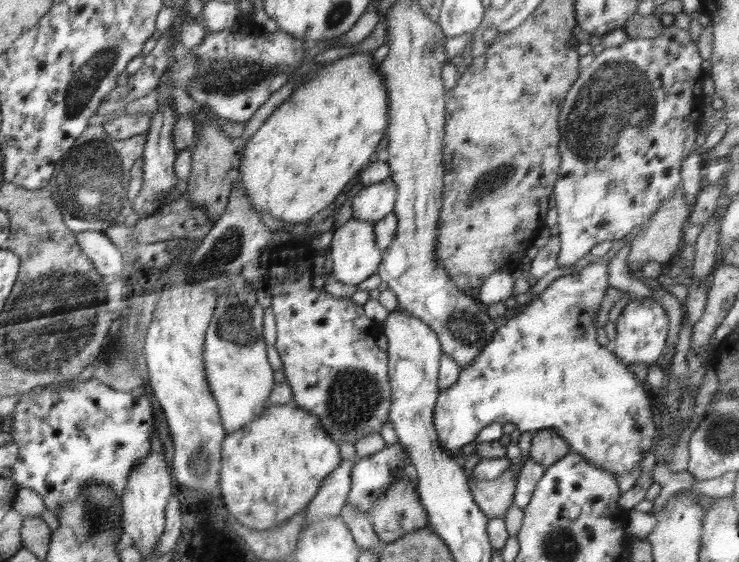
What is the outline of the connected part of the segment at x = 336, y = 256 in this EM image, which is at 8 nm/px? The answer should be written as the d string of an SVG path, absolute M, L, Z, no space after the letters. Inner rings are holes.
M352 217L342 226L336 226L333 230L334 238L329 247L328 256L332 258L332 273L338 282L345 285L358 285L364 282L372 274L376 274L382 262L383 252L377 246L377 237L374 233L373 222L357 220Z

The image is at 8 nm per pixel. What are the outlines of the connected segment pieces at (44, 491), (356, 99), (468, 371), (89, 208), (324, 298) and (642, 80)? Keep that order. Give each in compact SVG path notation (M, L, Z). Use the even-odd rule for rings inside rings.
M74 381L74 386L64 387L64 390L44 388L40 394L28 391L18 395L12 415L10 434L19 446L16 463L11 466L12 480L17 486L38 492L45 507L51 510L56 518L62 505L71 504L73 498L80 493L80 487L88 479L96 479L100 485L114 491L114 495L121 499L124 485L128 481L130 469L136 461L142 461L150 453L154 430L154 413L150 398L146 395L135 397L131 392L112 389L108 385L97 381Z
M372 52L350 53L333 63L328 63L292 91L270 115L256 134L246 142L237 156L233 185L240 185L256 211L266 211L287 223L310 221L316 212L324 210L342 193L344 186L356 177L360 169L369 164L388 124L387 85L382 83L379 65L372 59Z
M595 260L583 270L563 275L554 280L538 298L526 304L526 307L517 316L507 319L505 325L500 325L496 329L496 332L494 332L494 338L482 348L482 351L471 361L471 364L467 368L460 371L460 376L456 379L456 382L452 386L440 391L436 400L436 406L434 406L433 421L438 441L446 449L446 453L450 453L452 457L456 456L458 452L462 454L462 448L474 441L478 432L485 426L488 426L488 424L492 424L492 422L501 424L512 422L520 432L540 431L552 427L557 428L559 435L568 441L570 450L576 451L586 461L590 461L592 465L614 472L614 475L618 479L621 474L632 471L637 466L641 466L642 459L646 457L646 453L653 452L653 441L658 430L652 420L650 398L647 396L644 388L642 388L642 384L640 384L633 374L632 369L614 355L611 346L602 346L596 339L596 320L598 320L598 312L601 309L602 299L606 294L606 289L609 287L607 265L608 262L597 262Z
M89 124L61 156L48 185L71 232L92 230L104 233L112 226L111 220L134 213L134 200L127 197L127 190L132 165L143 157L146 137L144 132L126 140L116 140L104 133L102 128L95 129Z
M308 272L296 282L286 284L282 290L284 292L272 296L270 308L274 312L277 328L274 346L284 363L285 380L293 392L291 404L318 415L322 427L338 444L344 441L355 444L359 438L371 432L380 432L384 422L390 420L388 415L392 405L388 356L376 345L381 333L380 325L364 314L362 305L356 306L348 300L334 298L324 289L316 290L313 287L313 274Z
M667 21L666 28L656 37L650 39L628 38L626 42L617 47L604 49L604 51L594 57L594 61L592 61L590 66L581 70L578 79L574 81L570 90L568 90L558 115L561 164L558 180L556 180L553 189L556 196L557 224L560 230L559 240L561 243L560 251L556 258L557 268L572 267L578 260L590 253L594 246L600 245L606 240L618 240L620 242L636 226L641 227L642 224L651 220L652 215L656 214L658 209L660 209L660 205L676 191L676 187L681 183L680 165L697 146L696 138L703 120L703 108L705 106L703 99L706 95L702 91L702 80L707 74L702 69L702 62L704 62L704 59L700 57L697 44L691 40L691 34L687 30L681 30L670 21Z

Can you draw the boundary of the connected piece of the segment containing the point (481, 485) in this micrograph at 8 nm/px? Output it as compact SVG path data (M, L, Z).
M516 444L516 460L494 480L480 480L474 476L468 477L468 486L473 494L476 505L488 518L505 518L508 507L513 505L513 497L516 490L517 474L520 468L518 463L522 463L522 450Z

